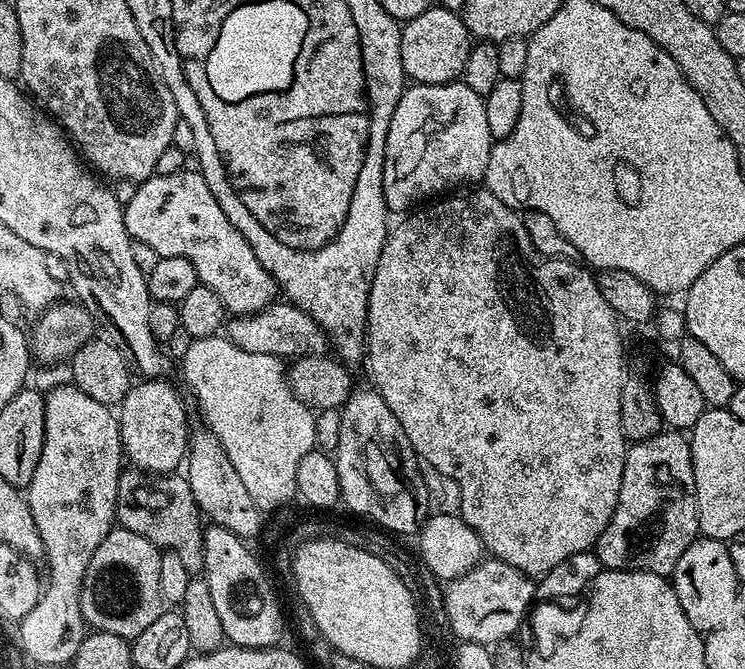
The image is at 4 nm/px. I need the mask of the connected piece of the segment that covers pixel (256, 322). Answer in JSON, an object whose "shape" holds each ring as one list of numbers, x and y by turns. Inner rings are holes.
{"shape":[[273,302,261,312,251,312,249,316,232,316,226,324,226,339,234,342,234,346,238,346,242,350,250,350,250,354,270,354,281,358,323,356,330,348,328,335,318,326,318,322,314,322,298,306,287,302]]}

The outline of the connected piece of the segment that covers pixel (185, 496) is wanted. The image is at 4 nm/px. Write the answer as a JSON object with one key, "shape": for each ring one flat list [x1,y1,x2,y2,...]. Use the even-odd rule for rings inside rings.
{"shape":[[139,470,121,471,117,488,116,516,148,516,142,525,142,531,148,541,161,550,168,549,177,553,189,573,203,573,206,524,183,475,149,474]]}

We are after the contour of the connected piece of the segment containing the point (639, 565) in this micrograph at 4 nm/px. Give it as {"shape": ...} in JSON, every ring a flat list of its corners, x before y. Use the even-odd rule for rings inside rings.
{"shape":[[661,430,629,447,612,521,596,539,595,553,608,570,653,572,671,577,678,558,698,539,692,446,680,430]]}

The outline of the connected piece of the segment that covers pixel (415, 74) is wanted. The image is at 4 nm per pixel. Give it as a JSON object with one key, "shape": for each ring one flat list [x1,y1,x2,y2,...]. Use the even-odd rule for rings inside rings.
{"shape":[[443,6,427,8,418,18,407,21,400,30,400,49,404,75,418,84,451,84,464,75,466,58,470,54,473,37,457,13]]}

